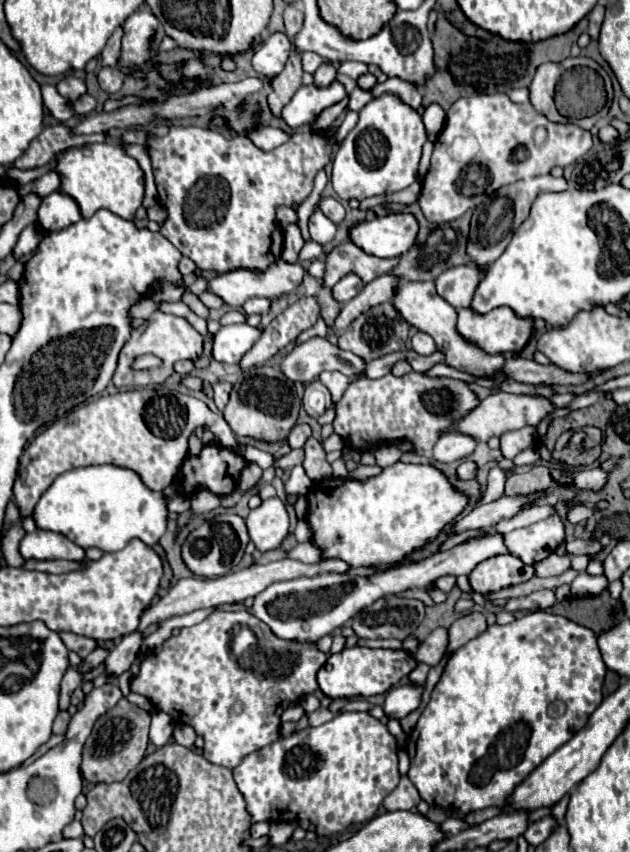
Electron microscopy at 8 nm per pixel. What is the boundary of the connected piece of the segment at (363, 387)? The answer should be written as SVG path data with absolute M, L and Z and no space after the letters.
M409 372L399 378L387 374L379 380L359 376L335 404L337 416L333 426L345 442L355 442L357 450L367 450L381 440L397 442L407 438L417 448L429 452L437 438L447 432L455 420L469 414L477 404L479 398L461 380L429 378L419 372Z

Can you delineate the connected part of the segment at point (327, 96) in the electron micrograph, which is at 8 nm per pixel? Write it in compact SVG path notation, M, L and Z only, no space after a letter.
M333 80L333 84L325 88L317 88L315 84L301 86L291 98L291 102L283 108L281 116L291 128L305 126L305 124L311 124L325 108L335 106L345 96L347 96L345 86L337 80Z

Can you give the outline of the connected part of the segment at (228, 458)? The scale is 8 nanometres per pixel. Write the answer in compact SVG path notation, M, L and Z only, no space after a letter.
M217 442L203 446L201 456L187 456L179 472L179 490L191 496L197 488L209 488L213 494L225 496L239 486L245 458L233 450L221 448Z

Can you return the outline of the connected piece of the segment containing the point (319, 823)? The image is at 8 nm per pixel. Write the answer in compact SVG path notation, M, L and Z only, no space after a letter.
M341 712L317 728L309 726L289 738L281 738L257 752L251 752L233 770L233 776L247 800L247 810L251 812L253 822L309 820L317 826L319 836L331 836L371 820L383 798L399 784L397 740L387 730L387 724L373 718L369 712Z

